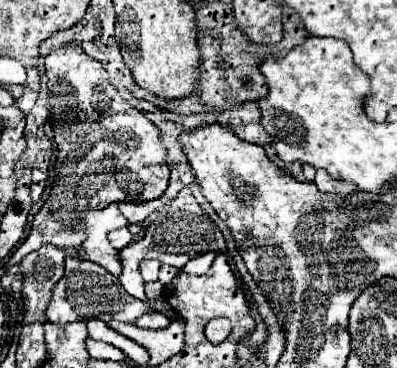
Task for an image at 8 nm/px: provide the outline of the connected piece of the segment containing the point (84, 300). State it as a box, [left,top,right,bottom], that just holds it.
[46,260,154,326]

